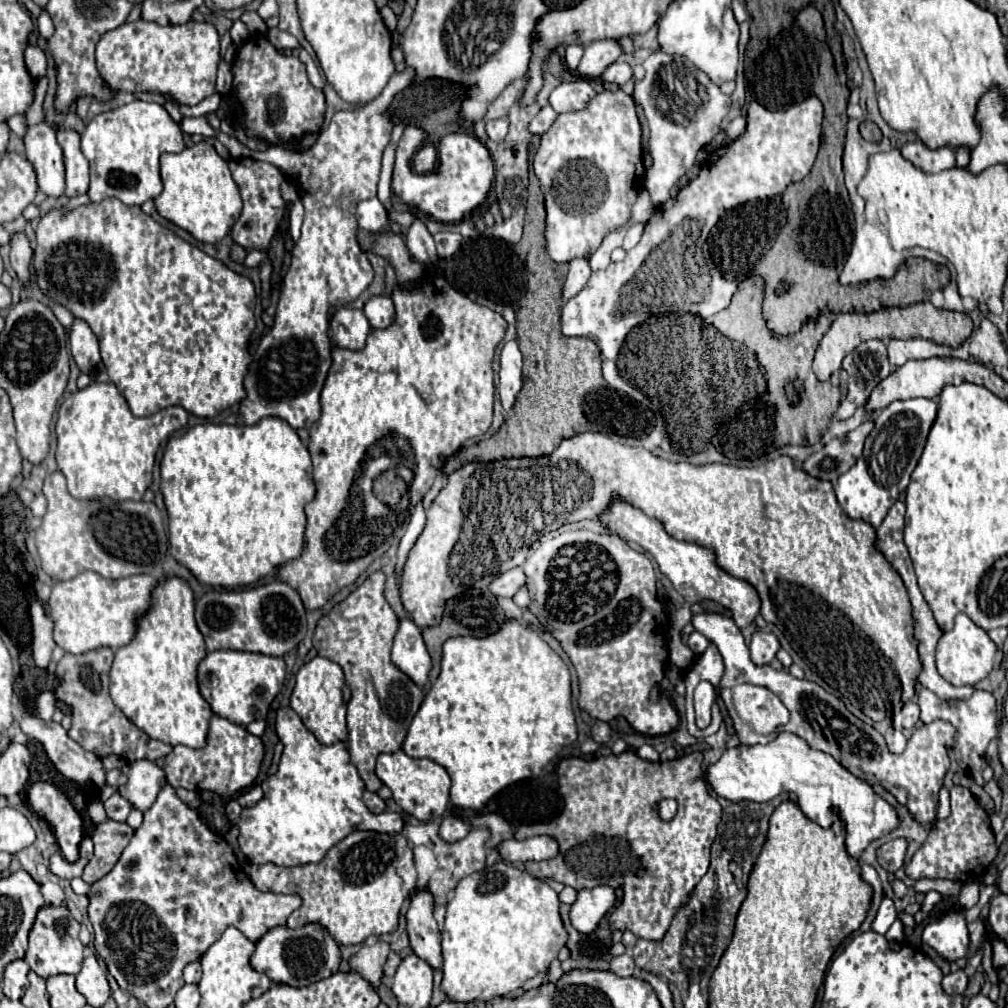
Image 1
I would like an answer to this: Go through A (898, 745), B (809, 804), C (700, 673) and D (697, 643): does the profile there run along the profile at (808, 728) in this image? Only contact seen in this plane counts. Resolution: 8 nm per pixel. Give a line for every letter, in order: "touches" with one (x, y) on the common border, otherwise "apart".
A: touches (890, 750)
B: touches (831, 756)
C: touches (722, 661)
D: touches (704, 635)

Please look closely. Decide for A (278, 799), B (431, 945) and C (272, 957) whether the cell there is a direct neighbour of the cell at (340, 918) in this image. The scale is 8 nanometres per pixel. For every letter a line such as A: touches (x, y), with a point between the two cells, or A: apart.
A: touches (327, 851)
B: touches (411, 897)
C: touches (320, 925)

